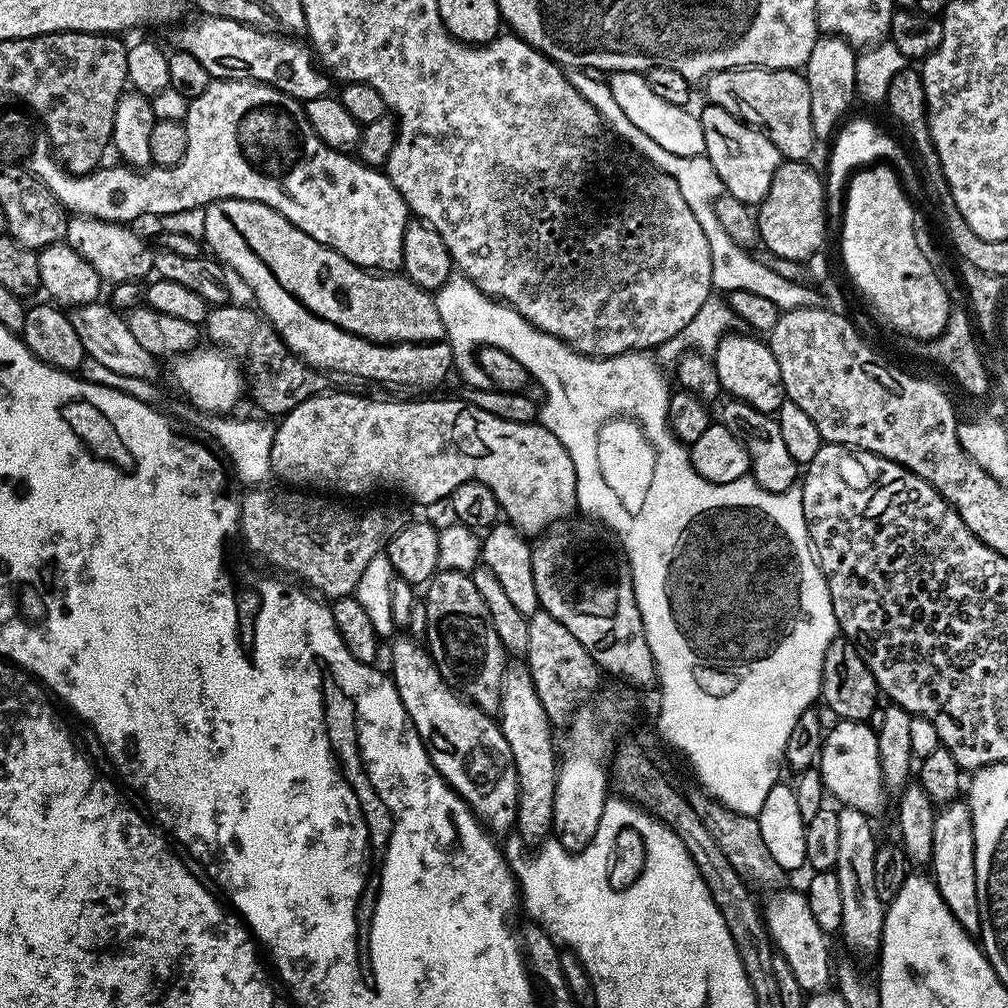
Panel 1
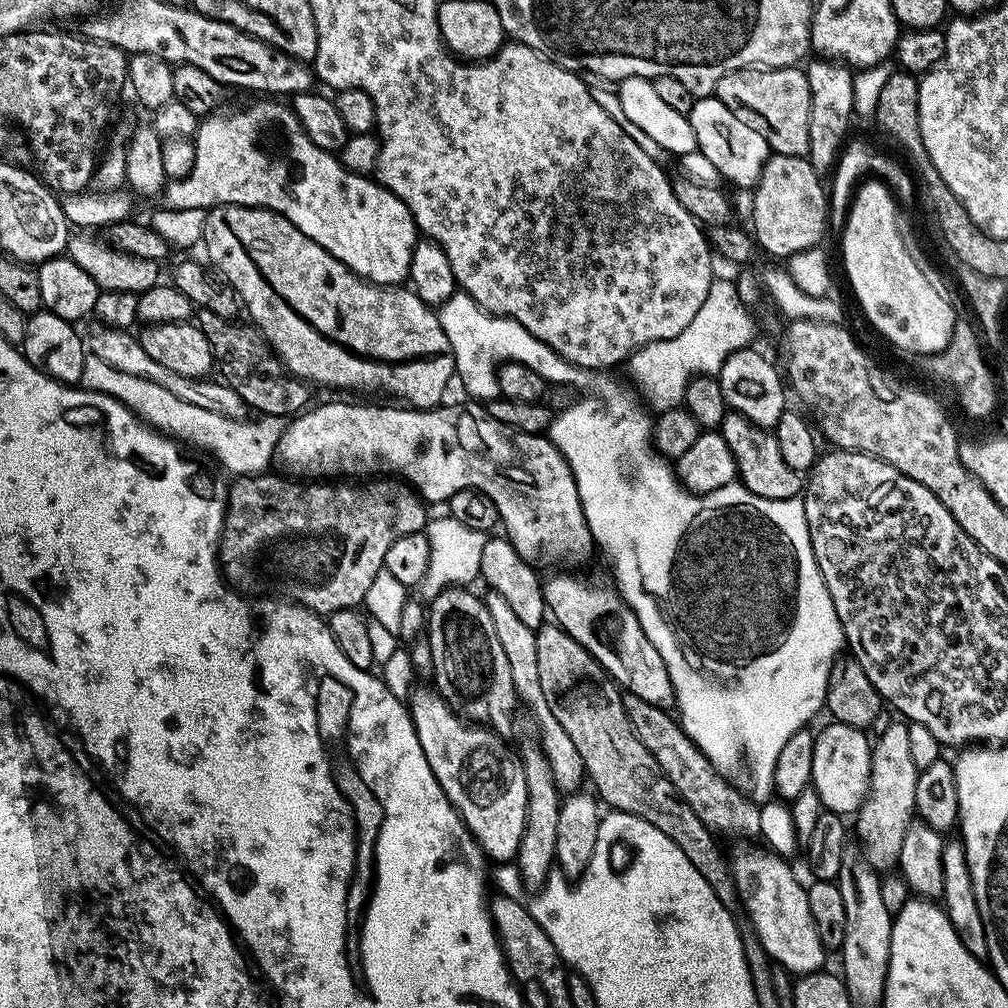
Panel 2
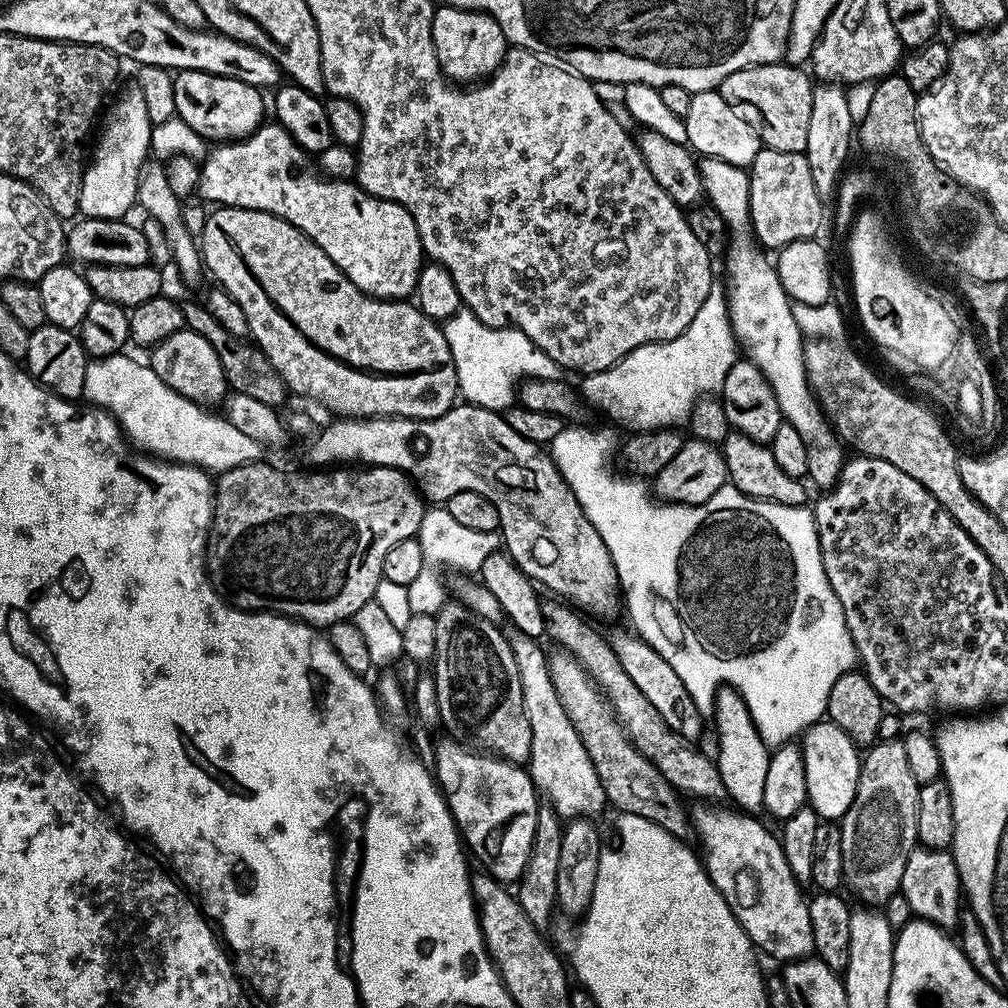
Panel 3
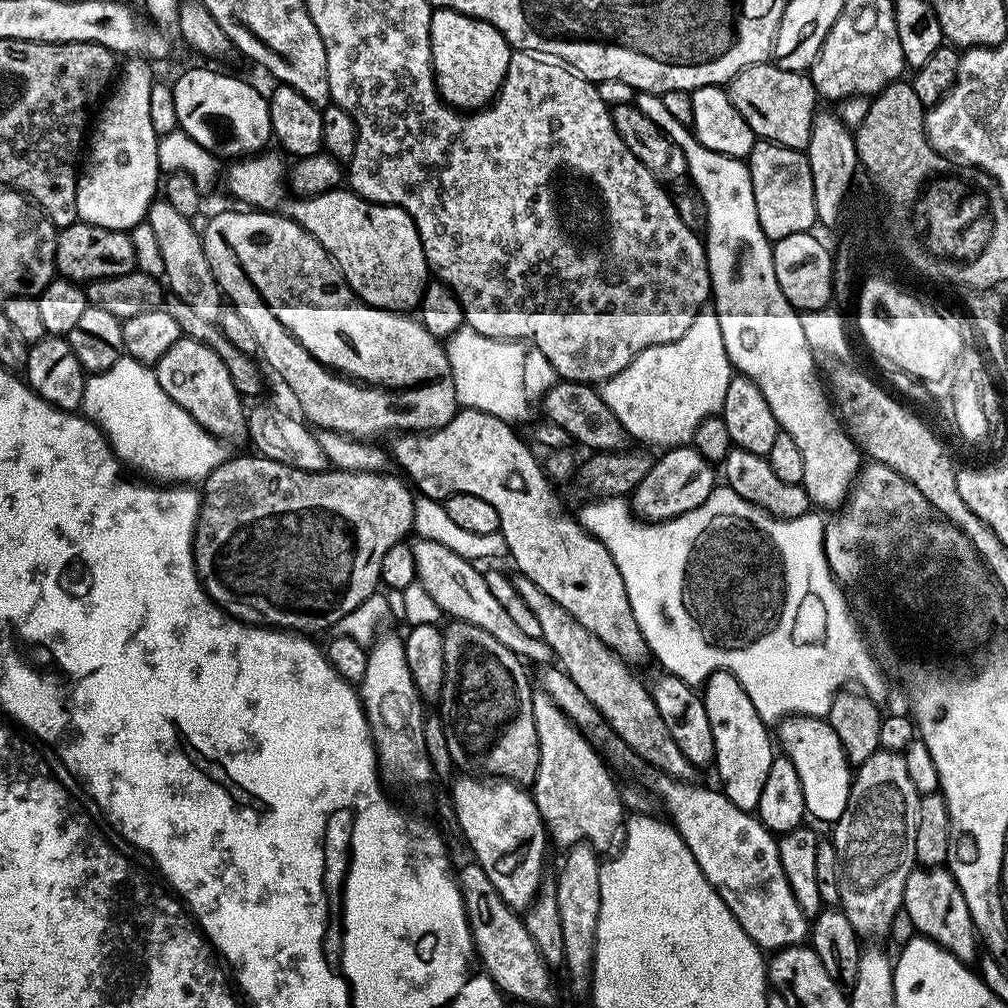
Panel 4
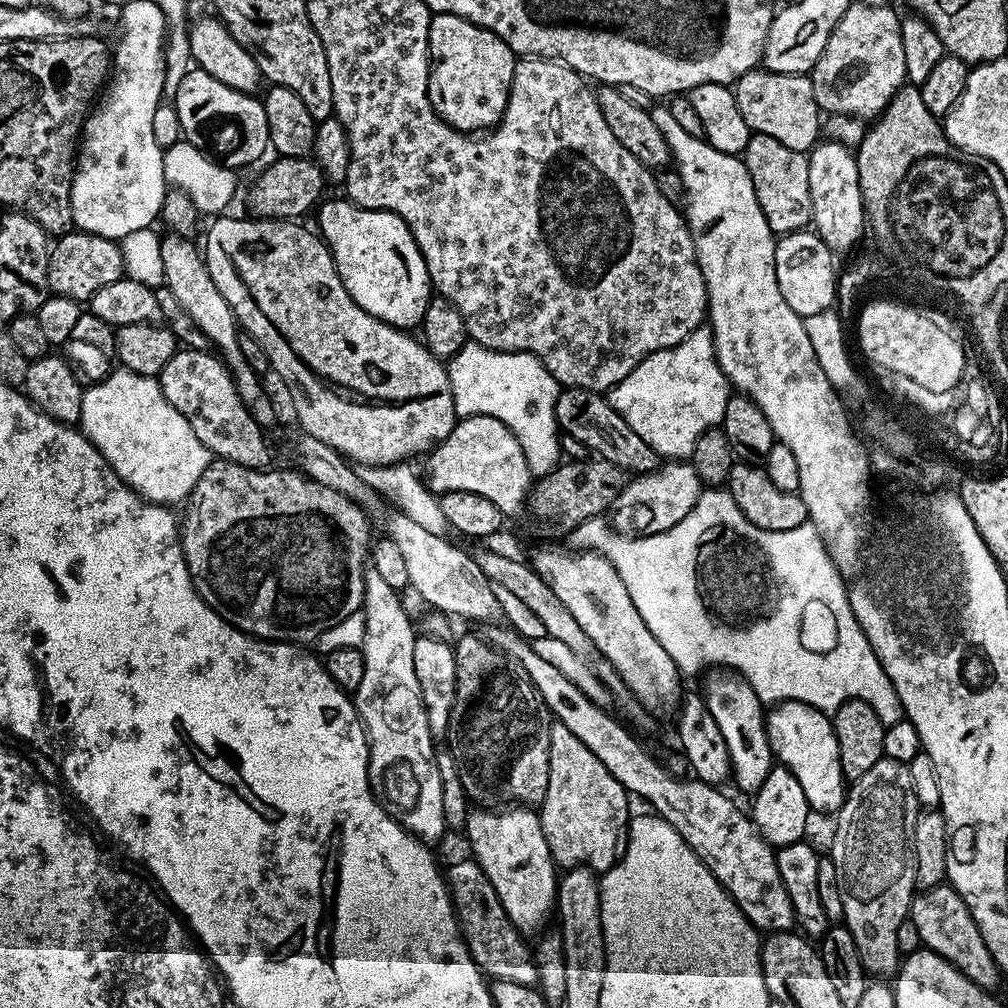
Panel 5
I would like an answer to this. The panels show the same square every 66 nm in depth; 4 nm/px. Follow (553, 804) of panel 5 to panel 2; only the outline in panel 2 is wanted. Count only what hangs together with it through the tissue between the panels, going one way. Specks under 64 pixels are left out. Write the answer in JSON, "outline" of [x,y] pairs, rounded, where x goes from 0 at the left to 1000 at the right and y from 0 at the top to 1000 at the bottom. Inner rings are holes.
{"outline":[[[485,586],[483,590],[482,598],[486,605],[486,613],[490,613],[490,625],[494,628],[494,637],[498,637],[498,645],[502,645],[502,657],[506,657],[506,673],[510,673],[510,685],[515,697],[519,701],[521,698],[532,713],[532,722],[536,725],[534,737],[546,756],[546,764],[550,766],[550,776],[555,780],[557,787],[570,787],[578,779],[575,777],[580,777],[581,774],[577,748],[573,748],[573,740],[565,736],[565,728],[558,724],[558,716],[550,712],[550,704],[546,704],[542,688],[538,687],[538,676],[534,673],[534,637],[531,626],[517,617],[510,609],[510,604],[503,599],[502,593],[498,593],[498,589]]]}

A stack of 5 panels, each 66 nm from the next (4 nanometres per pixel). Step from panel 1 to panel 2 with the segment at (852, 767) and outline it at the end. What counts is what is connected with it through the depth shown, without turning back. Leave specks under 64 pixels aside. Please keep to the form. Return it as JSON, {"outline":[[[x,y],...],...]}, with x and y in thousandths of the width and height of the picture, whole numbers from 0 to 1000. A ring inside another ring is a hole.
{"outline":[[[821,716],[814,726],[809,727],[809,731],[805,781],[809,782],[813,790],[814,799],[824,799],[821,798],[824,794],[829,798],[852,799],[861,784],[861,769],[865,755],[862,731],[852,722],[828,716]]]}

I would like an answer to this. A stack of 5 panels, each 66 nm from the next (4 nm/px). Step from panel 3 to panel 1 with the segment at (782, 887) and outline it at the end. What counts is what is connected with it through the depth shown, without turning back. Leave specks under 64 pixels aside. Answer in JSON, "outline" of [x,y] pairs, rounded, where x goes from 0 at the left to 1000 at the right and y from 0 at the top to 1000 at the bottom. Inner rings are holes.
{"outline":[[[777,884],[774,897],[766,897],[757,902],[756,908],[762,919],[762,926],[766,929],[769,943],[780,950],[784,962],[788,962],[788,970],[792,970],[795,985],[805,986],[815,984],[822,979],[821,971],[827,968],[826,961],[821,960],[821,933],[822,930],[808,915],[808,907],[804,907],[801,888],[797,884]]]}

